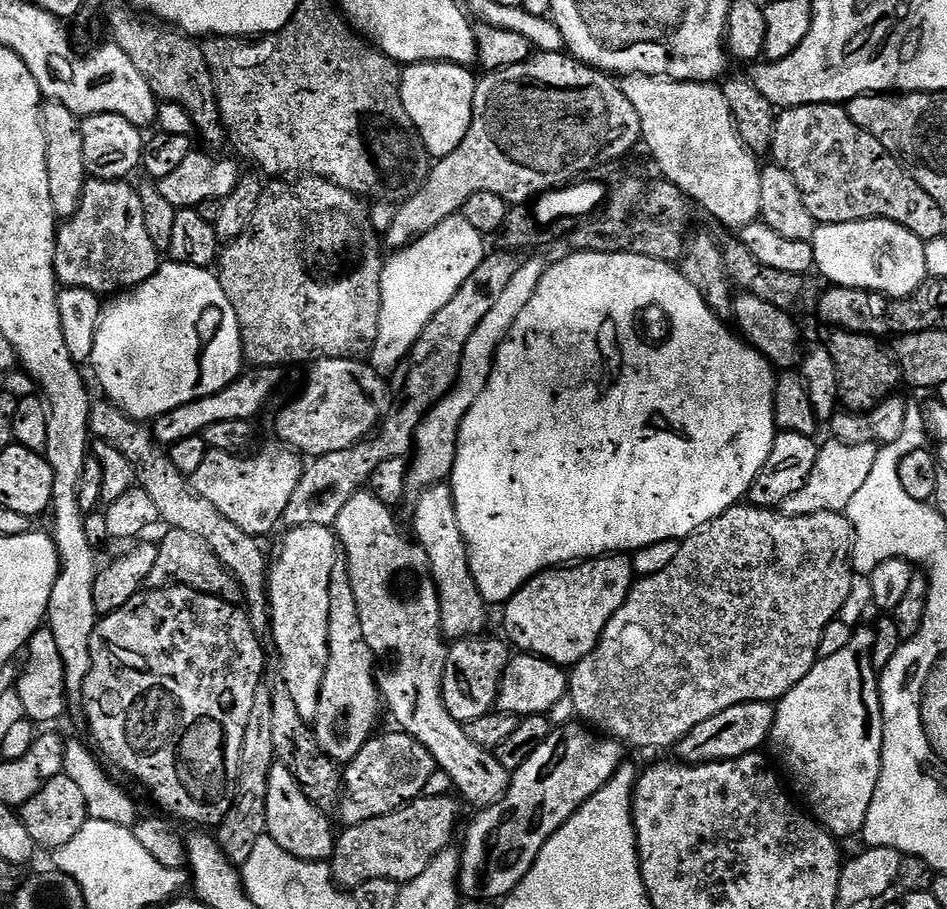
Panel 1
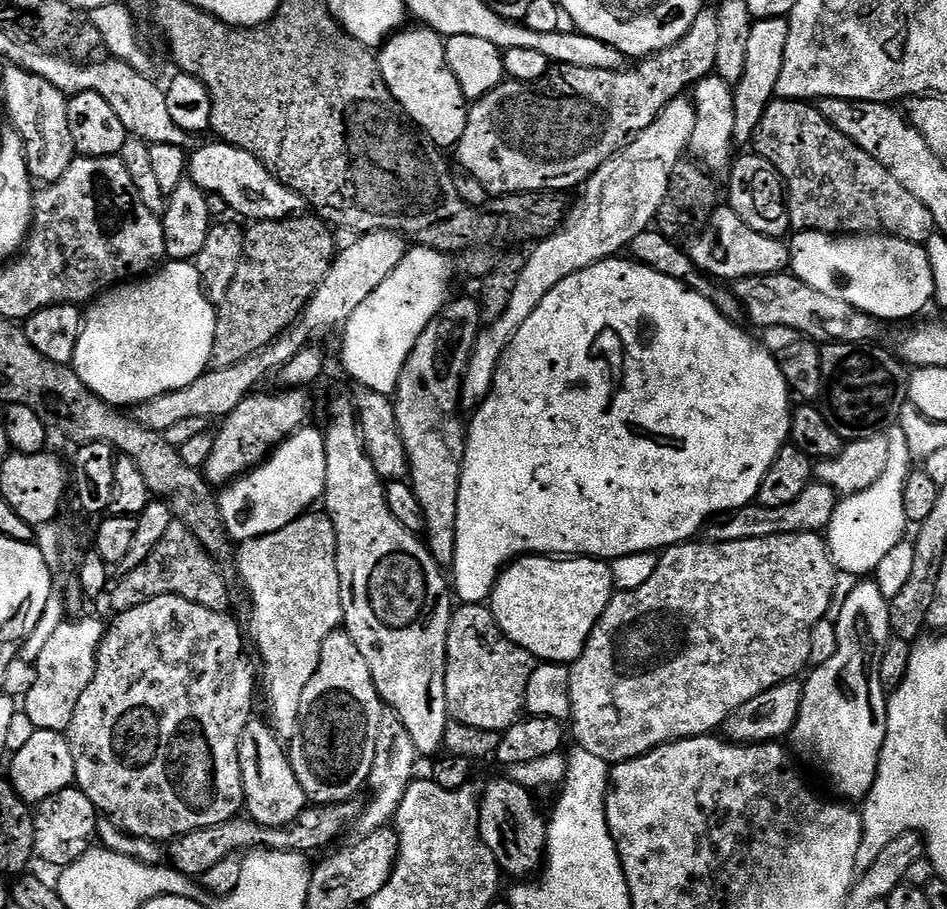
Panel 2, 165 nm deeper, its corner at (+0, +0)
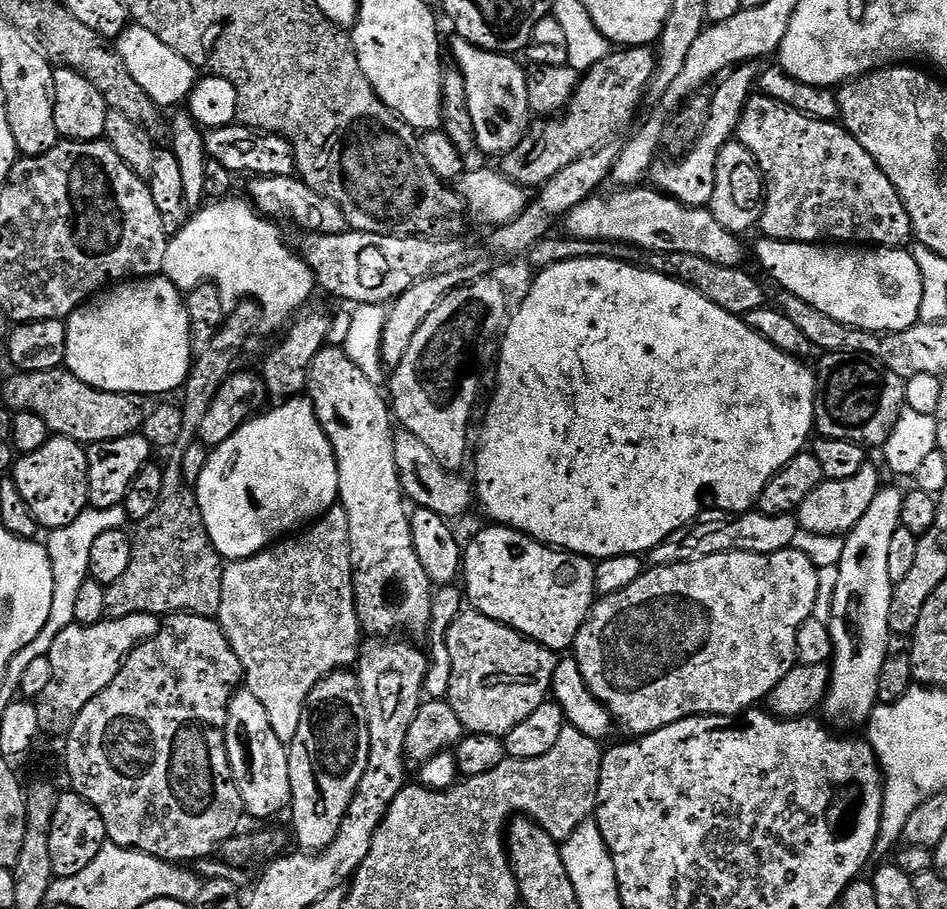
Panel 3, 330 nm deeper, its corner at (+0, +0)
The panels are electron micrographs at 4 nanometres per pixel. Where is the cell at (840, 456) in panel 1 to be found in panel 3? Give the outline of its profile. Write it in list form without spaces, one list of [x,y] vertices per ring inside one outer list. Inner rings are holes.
[[[749,510],[743,514],[737,515],[729,524],[724,524],[721,528],[716,528],[713,532],[704,532],[701,536],[684,536],[688,534],[677,534],[667,540],[662,541],[660,545],[647,553],[646,560],[649,565],[659,566],[662,564],[681,564],[682,562],[691,562],[700,556],[709,556],[710,554],[722,554],[723,552],[753,552],[754,554],[774,554],[778,550],[786,550],[793,547],[795,538],[802,531],[795,515],[786,516],[767,516],[759,510]]]

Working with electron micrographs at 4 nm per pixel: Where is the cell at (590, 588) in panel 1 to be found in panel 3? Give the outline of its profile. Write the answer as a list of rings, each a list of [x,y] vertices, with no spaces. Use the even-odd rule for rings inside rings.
[[[488,526],[473,538],[462,552],[463,591],[473,609],[486,618],[494,618],[529,640],[546,646],[552,652],[564,654],[573,647],[578,638],[578,630],[592,613],[592,606],[598,599],[596,590],[596,564],[587,556],[576,556],[572,552],[562,552],[538,542],[533,536],[503,526]]]

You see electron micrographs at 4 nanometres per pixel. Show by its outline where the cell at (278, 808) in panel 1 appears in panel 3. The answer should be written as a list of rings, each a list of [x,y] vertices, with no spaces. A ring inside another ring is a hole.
[[[247,690],[237,691],[228,707],[228,721],[224,731],[226,754],[232,767],[232,777],[240,791],[245,813],[256,820],[268,820],[287,809],[292,802],[288,750],[266,718],[262,702]]]

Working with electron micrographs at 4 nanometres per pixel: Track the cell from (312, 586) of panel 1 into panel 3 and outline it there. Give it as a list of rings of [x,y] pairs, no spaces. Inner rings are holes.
[[[339,506],[331,508],[311,526],[273,543],[249,560],[225,563],[218,623],[234,654],[238,654],[238,662],[242,662],[247,691],[262,702],[274,734],[278,734],[286,746],[291,744],[294,734],[298,734],[310,690],[331,672],[351,669],[362,647],[362,629],[352,585],[350,522],[346,510]]]

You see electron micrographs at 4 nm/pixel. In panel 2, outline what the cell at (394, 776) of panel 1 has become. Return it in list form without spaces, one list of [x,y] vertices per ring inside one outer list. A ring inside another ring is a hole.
[[[353,798],[345,801],[344,804],[321,804],[305,807],[304,813],[285,828],[267,828],[251,818],[218,822],[218,826],[206,826],[202,830],[194,830],[190,834],[171,841],[167,845],[166,856],[171,867],[176,868],[182,874],[193,878],[202,878],[206,874],[206,870],[214,870],[214,866],[218,866],[218,862],[222,862],[235,852],[244,854],[249,850],[269,848],[283,852],[313,854],[312,852],[321,851],[320,853],[323,853],[325,850],[331,849],[337,843],[335,840],[347,830],[348,820],[359,821],[361,811],[361,801]]]

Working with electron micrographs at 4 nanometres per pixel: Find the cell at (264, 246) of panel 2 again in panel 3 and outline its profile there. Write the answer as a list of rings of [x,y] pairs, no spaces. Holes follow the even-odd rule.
[[[251,298],[241,300],[225,315],[224,324],[210,346],[206,346],[206,350],[195,357],[188,381],[182,389],[185,394],[182,401],[182,435],[175,448],[171,449],[169,456],[172,457],[168,464],[163,465],[162,498],[154,514],[135,525],[130,566],[126,566],[126,574],[104,589],[107,619],[117,620],[130,614],[167,618],[178,612],[189,612],[191,616],[219,617],[225,561],[218,554],[214,542],[210,542],[210,534],[206,530],[206,522],[202,522],[202,510],[198,506],[195,491],[184,480],[182,458],[189,446],[197,443],[202,418],[206,418],[206,410],[210,410],[214,394],[218,394],[222,382],[226,382],[232,375],[232,363],[239,358],[252,331],[256,327],[259,329],[261,324],[260,305]]]

